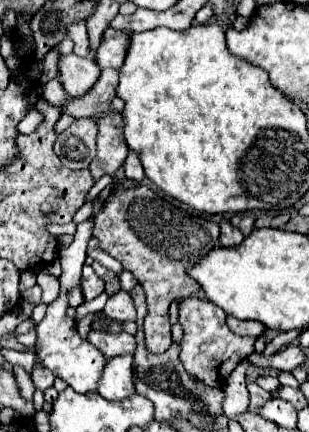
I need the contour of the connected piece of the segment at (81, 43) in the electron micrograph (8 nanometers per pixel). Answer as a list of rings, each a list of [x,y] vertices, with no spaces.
[[[75,22],[67,26],[67,36],[75,42],[75,54],[77,56],[89,56],[89,36],[87,36],[87,26],[85,22]]]

